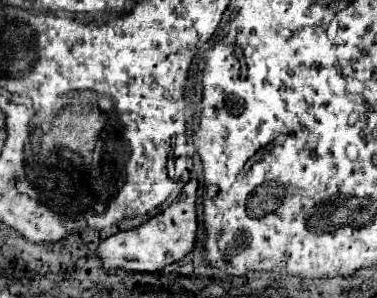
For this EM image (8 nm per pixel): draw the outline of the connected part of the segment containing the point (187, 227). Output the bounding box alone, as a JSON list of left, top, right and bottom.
[96,179,198,273]

